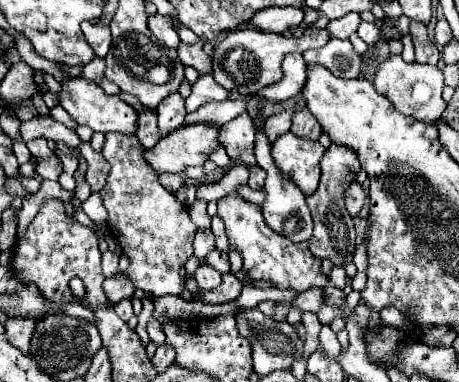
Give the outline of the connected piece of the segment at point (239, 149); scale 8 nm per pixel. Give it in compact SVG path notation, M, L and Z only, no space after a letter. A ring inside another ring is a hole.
M242 114L234 120L230 120L230 124L224 124L218 136L218 142L228 150L230 158L240 158L246 164L256 164L254 160L254 138L256 138L256 130L254 130L254 122L248 114Z

